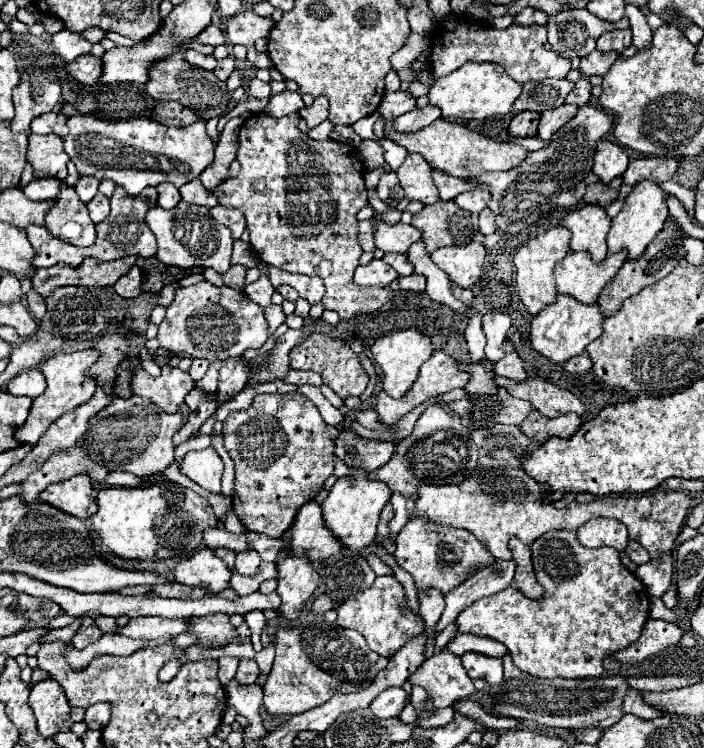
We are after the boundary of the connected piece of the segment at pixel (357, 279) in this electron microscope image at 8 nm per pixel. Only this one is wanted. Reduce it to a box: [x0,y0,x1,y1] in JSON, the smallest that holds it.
[353,260,399,286]

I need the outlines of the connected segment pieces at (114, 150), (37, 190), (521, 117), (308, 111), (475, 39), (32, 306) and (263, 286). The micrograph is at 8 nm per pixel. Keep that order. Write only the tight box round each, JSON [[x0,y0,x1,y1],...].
[[63,116,215,196],[21,180,59,200],[509,112,539,136],[299,96,329,128],[431,18,571,84],[25,288,45,322],[243,262,275,308]]

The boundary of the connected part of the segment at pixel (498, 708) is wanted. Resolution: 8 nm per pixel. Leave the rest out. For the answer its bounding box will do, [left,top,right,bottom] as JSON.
[485,654,663,730]

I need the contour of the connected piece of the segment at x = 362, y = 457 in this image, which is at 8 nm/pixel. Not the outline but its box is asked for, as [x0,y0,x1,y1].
[335,430,393,472]

